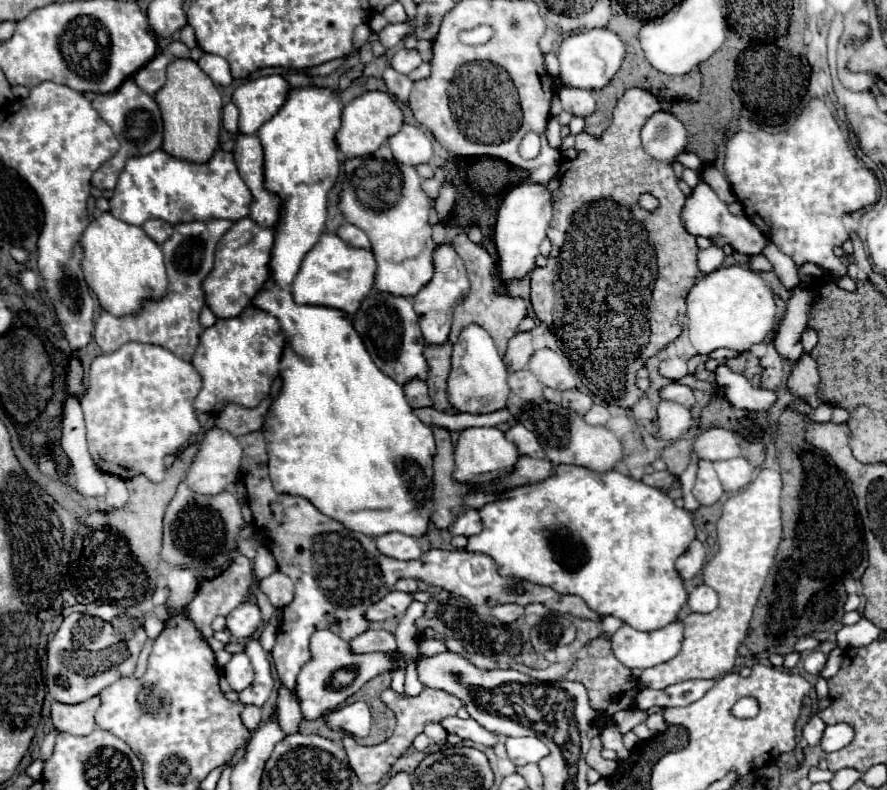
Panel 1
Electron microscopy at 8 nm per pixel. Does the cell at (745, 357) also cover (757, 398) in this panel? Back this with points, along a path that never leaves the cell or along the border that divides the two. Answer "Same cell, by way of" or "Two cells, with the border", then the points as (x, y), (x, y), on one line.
Two cells, with the border (725, 363), (726, 366), (730, 368), (730, 370), (743, 374), (750, 381), (750, 384), (752, 384), (752, 386), (761, 387)

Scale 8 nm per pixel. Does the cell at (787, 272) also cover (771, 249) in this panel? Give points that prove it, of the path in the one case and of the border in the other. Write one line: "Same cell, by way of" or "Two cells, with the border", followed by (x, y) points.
Same cell, by way of (781, 261)

